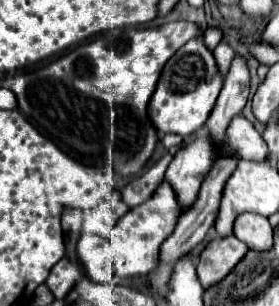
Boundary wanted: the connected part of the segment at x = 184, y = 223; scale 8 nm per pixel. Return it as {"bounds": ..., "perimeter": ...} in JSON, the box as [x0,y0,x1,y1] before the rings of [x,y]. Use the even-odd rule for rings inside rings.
{"bounds":[163,156,237,262],"perimeter":[[[223,156],[221,160],[215,162],[215,168],[207,174],[207,178],[203,180],[201,184],[201,190],[199,190],[199,198],[195,200],[195,204],[179,218],[179,224],[173,232],[173,236],[169,236],[165,242],[163,242],[163,256],[165,260],[173,262],[177,258],[181,258],[183,254],[187,254],[191,248],[195,248],[205,236],[207,232],[215,226],[215,218],[217,218],[217,212],[219,212],[219,204],[221,204],[221,194],[223,194],[223,188],[225,188],[225,182],[227,178],[235,172],[237,168],[237,160],[231,158],[231,156]]]}

